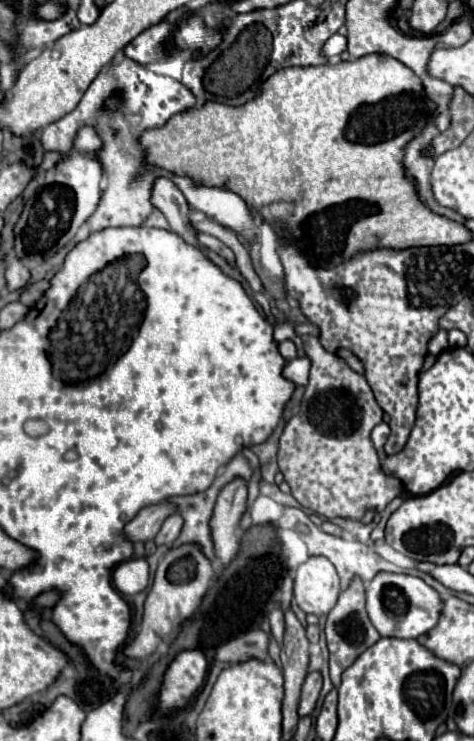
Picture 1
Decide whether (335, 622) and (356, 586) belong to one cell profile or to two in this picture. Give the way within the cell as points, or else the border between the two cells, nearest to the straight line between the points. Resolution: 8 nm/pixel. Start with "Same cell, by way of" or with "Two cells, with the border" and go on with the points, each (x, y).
Same cell, by way of (346, 605)

